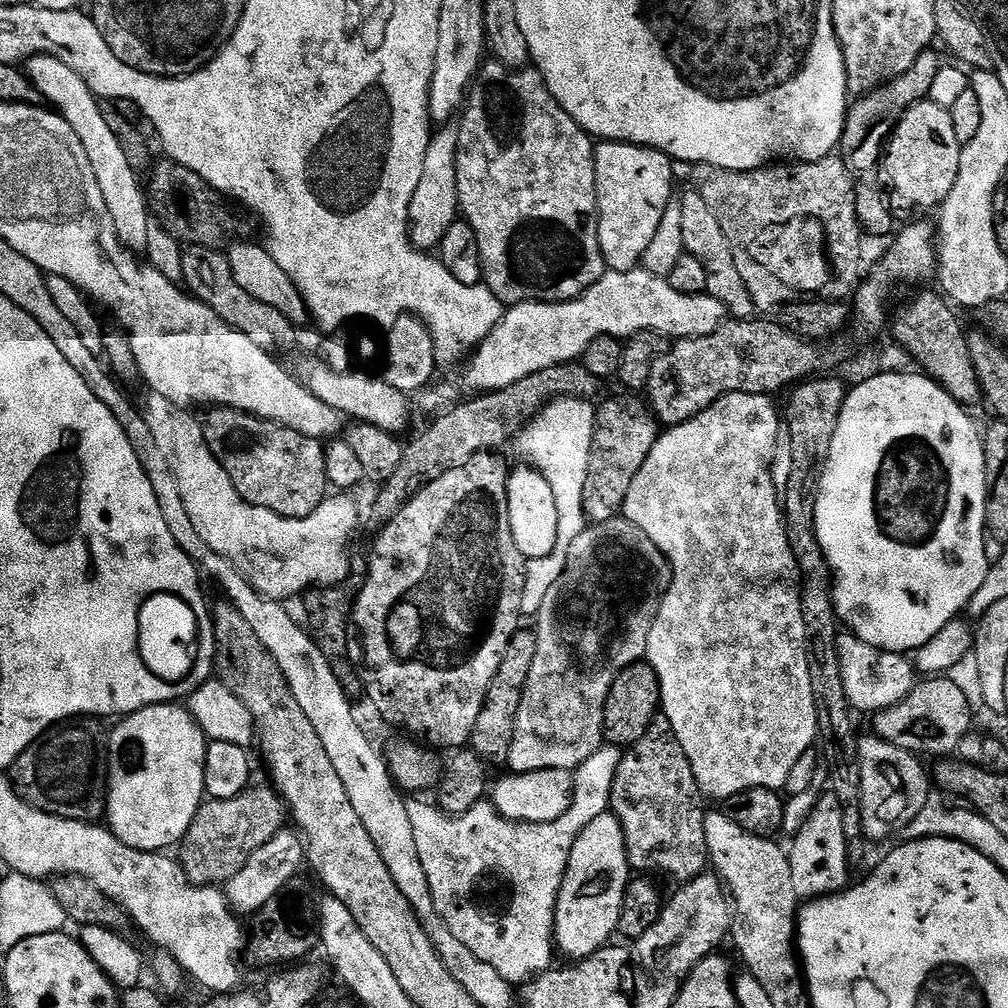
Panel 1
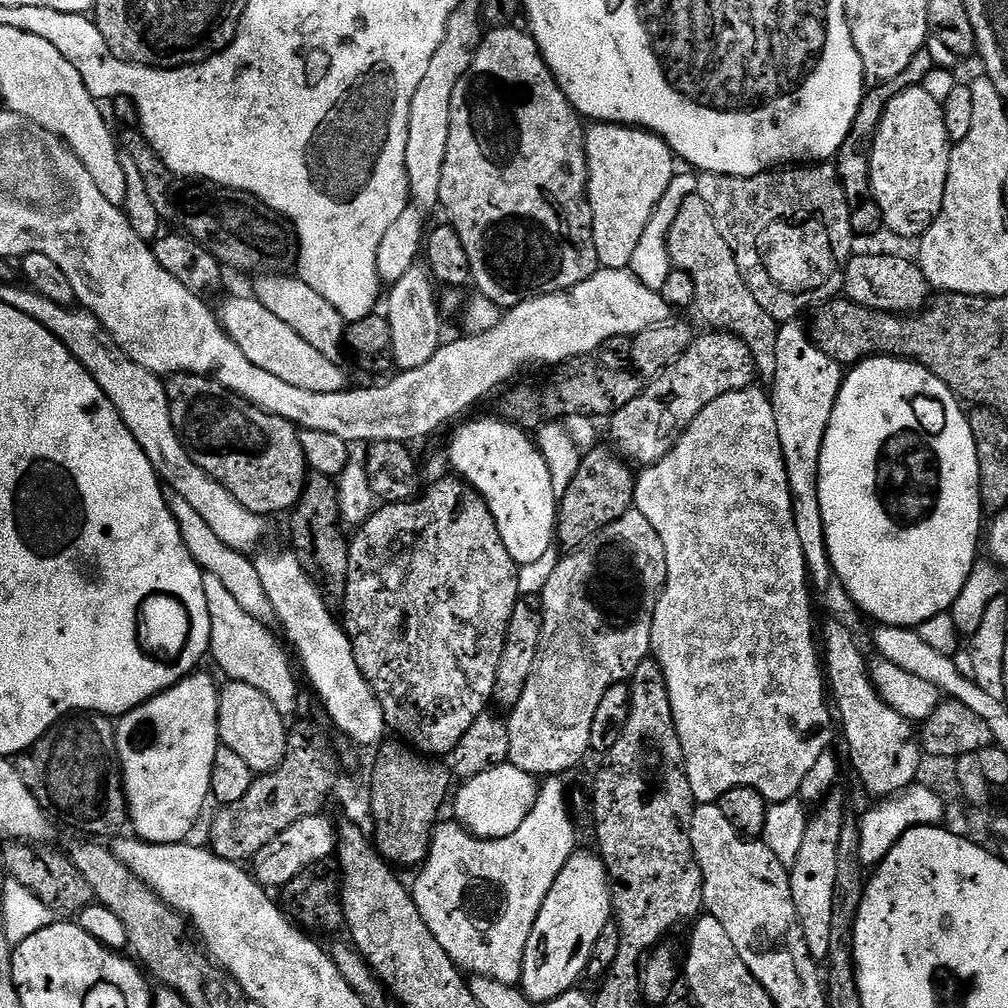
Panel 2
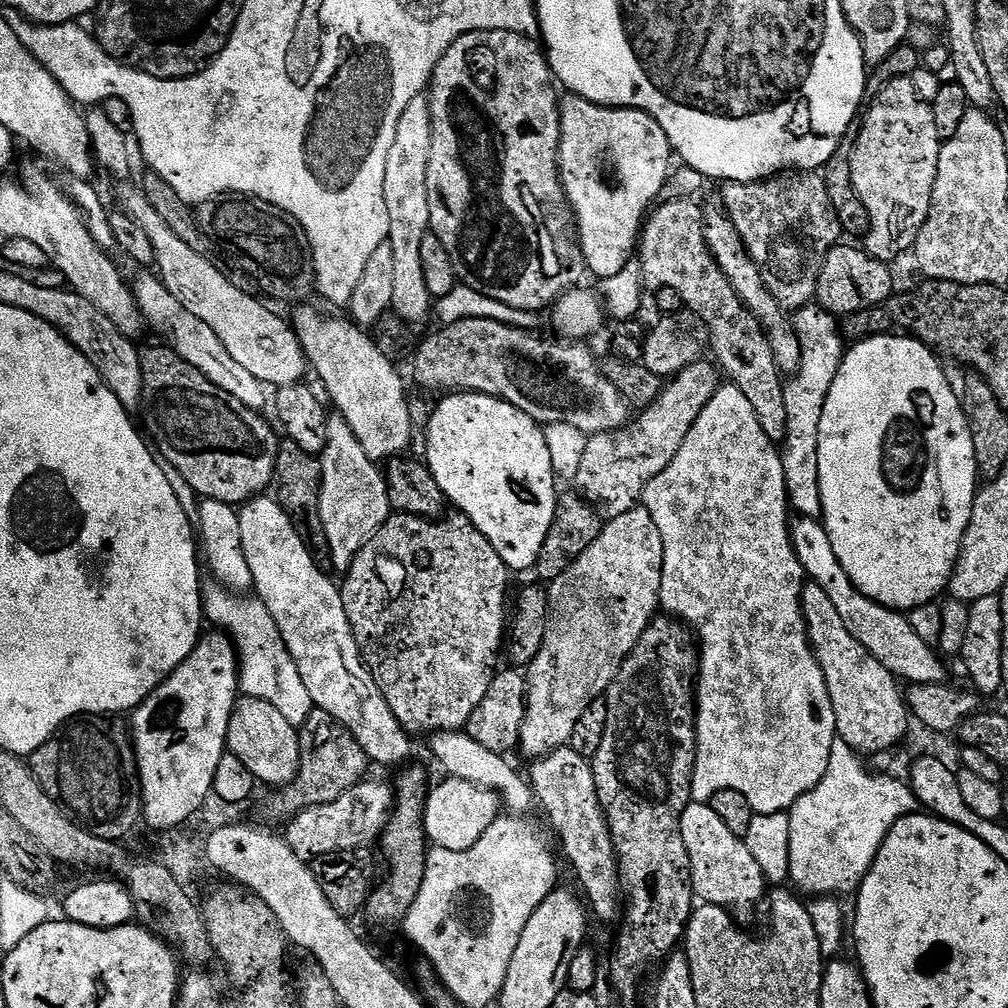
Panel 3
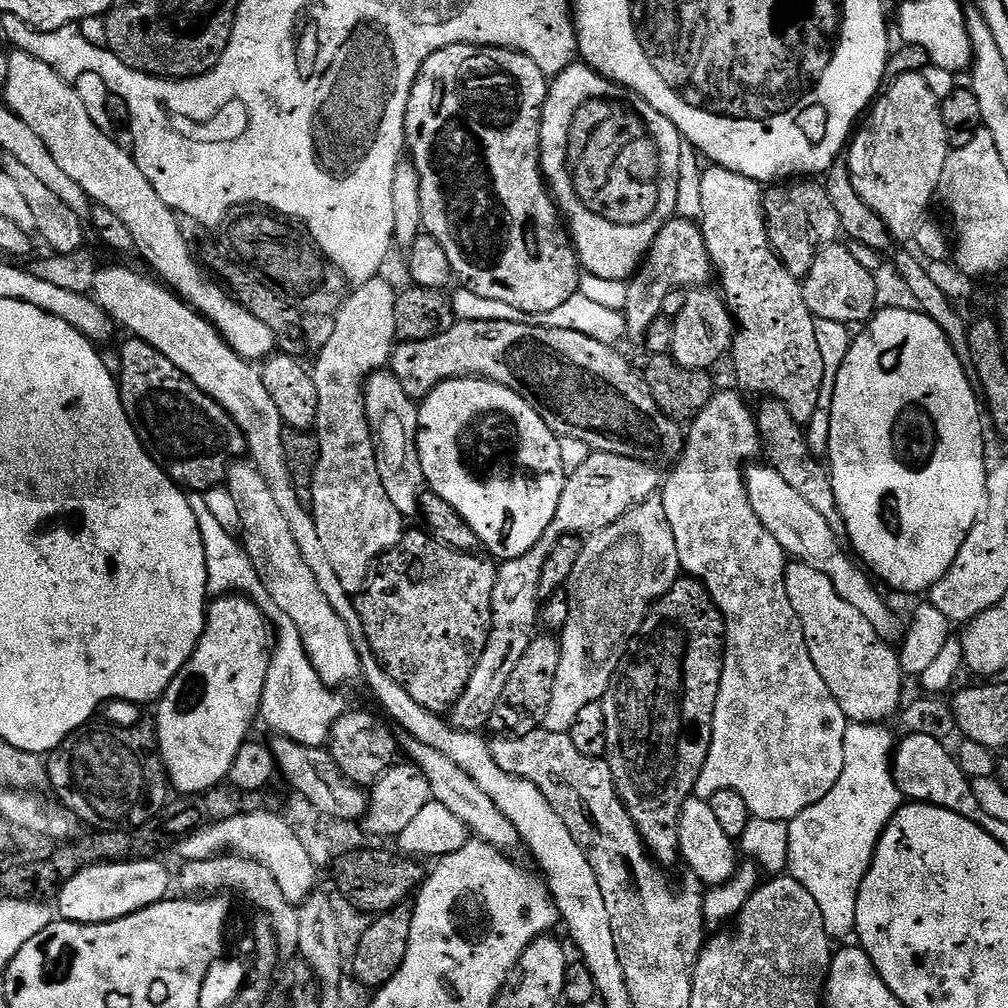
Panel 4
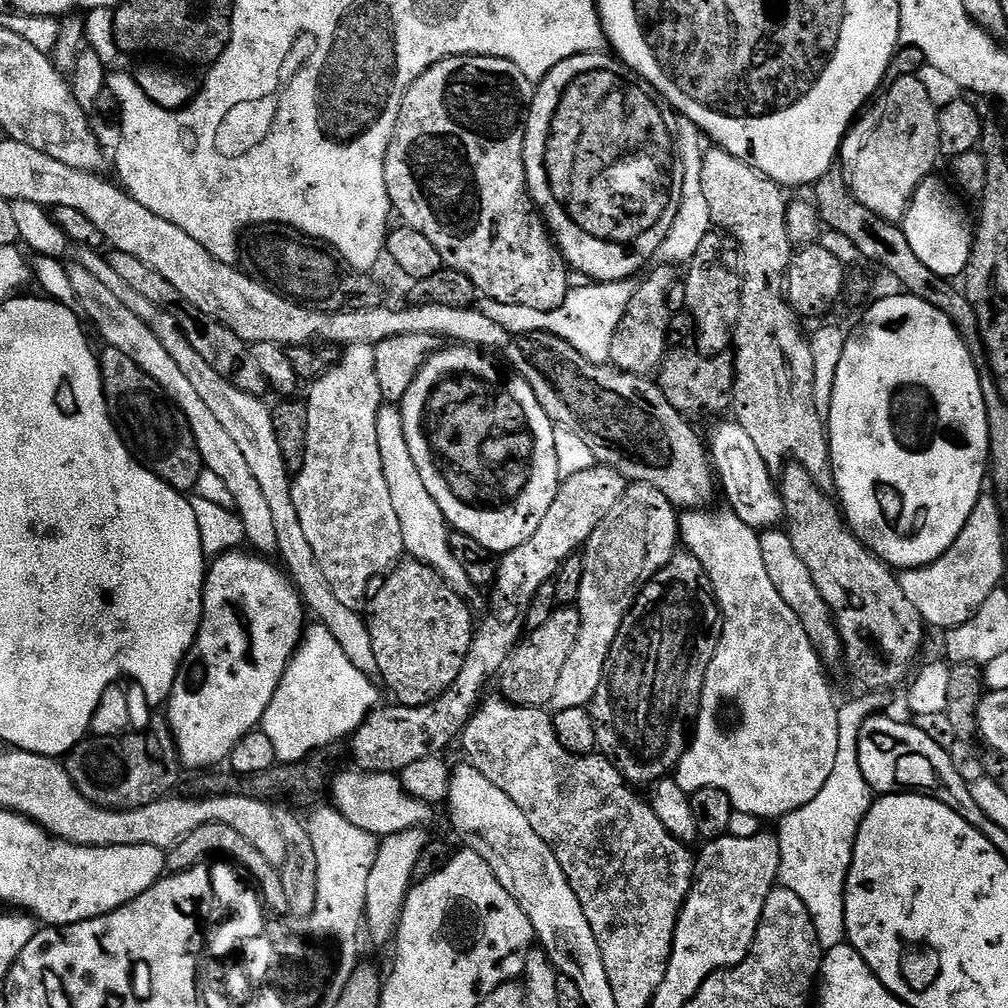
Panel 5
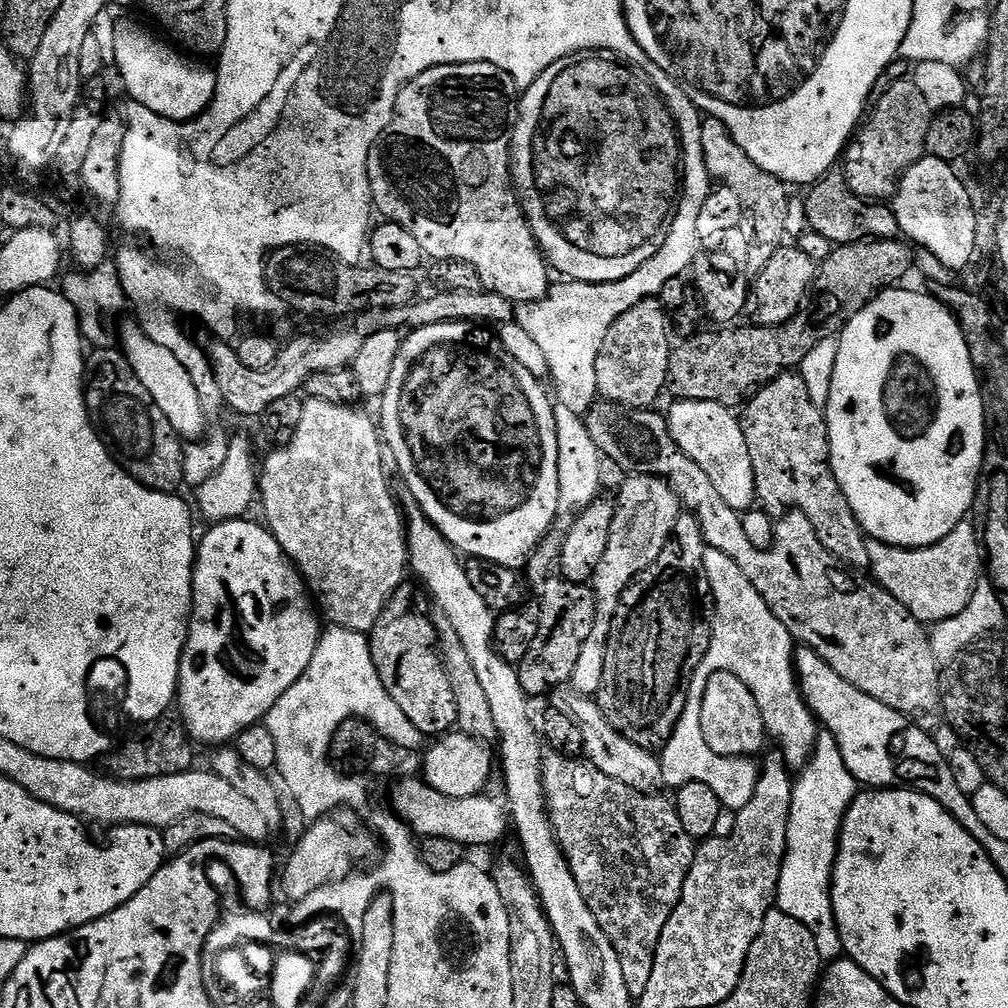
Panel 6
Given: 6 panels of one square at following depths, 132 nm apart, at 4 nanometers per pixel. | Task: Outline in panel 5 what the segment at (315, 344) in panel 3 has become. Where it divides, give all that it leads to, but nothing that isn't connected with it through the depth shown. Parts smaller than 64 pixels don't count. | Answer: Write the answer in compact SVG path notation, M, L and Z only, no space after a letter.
M381 407L378 414L378 454L382 454L382 470L386 474L386 487L390 490L390 502L394 502L394 514L398 514L398 526L402 526L402 542L405 553L413 560L420 560L430 566L463 600L475 601L478 590L470 582L466 570L454 562L450 550L450 525L448 519L438 510L438 502L430 498L430 490L422 483L418 465L410 458L410 446L406 446L406 430L402 426L399 407Z

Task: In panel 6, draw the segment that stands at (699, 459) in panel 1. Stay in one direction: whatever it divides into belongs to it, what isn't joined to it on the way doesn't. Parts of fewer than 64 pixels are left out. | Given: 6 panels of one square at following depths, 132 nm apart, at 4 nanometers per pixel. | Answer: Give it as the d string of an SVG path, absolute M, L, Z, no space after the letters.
M705 547L704 579L707 591L710 593L711 607L712 604L716 607L716 613L713 611L710 616L712 626L710 646L708 653L697 666L696 673L692 675L691 683L696 684L696 688L692 686L687 689L684 697L684 711L676 727L672 729L672 736L663 745L660 765L664 775L663 783L669 784L669 789L675 790L690 782L706 782L706 786L710 786L710 790L714 790L714 794L718 794L720 803L725 809L738 810L742 806L746 806L746 802L750 802L750 798L754 794L758 764L755 764L757 761L752 758L719 756L714 754L714 750L710 750L710 746L706 746L700 729L700 703L704 693L703 688L708 679L716 672L729 672L745 684L750 690L750 694L754 694L754 702L758 702L765 733L771 739L773 736L780 743L781 750L779 749L779 751L789 769L800 770L808 763L818 739L818 731L816 732L818 721L812 715L812 711L808 709L808 704L804 701L803 696L800 695L800 685L796 679L794 667L794 641L790 630L786 630L786 626L782 626L782 622L778 622L778 618L774 618L770 606L766 606L766 602L762 602L762 596L758 594L758 590L754 590L754 586L750 586L746 574L742 574L742 570L738 570L735 562L726 558L726 554L722 554L722 550Z

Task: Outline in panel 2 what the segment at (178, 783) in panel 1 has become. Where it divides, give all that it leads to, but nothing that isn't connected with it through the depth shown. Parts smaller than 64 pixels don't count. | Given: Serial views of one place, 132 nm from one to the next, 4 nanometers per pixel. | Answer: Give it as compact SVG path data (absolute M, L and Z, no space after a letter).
M197 670L191 676L185 676L178 681L173 688L168 688L164 692L159 692L154 698L150 698L144 704L140 704L132 712L126 712L119 717L116 724L116 753L120 759L120 773L124 775L124 793L128 799L128 818L130 828L139 839L147 844L178 844L189 839L192 827L196 824L196 819L204 812L204 803L209 803L212 795L212 771L214 770L214 758L221 751L220 743L220 723L218 722L218 706L220 705L220 688L204 670Z

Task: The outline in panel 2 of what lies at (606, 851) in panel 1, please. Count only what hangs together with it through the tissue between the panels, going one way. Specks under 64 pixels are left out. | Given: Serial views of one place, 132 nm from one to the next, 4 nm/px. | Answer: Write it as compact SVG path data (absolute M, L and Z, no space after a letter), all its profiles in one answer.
M595 851L573 852L566 866L562 866L558 878L554 878L554 886L550 886L550 894L546 894L542 910L538 910L534 930L530 930L530 942L526 942L519 983L526 998L538 1006L546 1006L554 998L573 991L577 987L576 979L583 977L587 973L588 965L592 963L594 942L598 942L602 930L606 930L612 919L612 882L608 878L608 868Z

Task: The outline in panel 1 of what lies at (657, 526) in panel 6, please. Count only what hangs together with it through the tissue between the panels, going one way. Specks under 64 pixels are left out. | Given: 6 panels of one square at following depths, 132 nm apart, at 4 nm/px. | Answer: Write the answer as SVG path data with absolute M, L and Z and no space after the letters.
M623 518L607 520L585 528L584 532L578 534L578 538L574 538L574 542L566 549L566 556L568 556L568 565L563 565L558 582L554 582L554 586L550 586L550 590L542 602L542 610L535 621L537 624L534 625L536 634L534 666L530 666L530 678L524 687L522 706L518 706L516 725L514 726L514 742L510 746L510 758L507 762L507 767L513 773L554 770L555 768L575 770L586 762L586 758L590 758L590 754L594 754L600 749L601 744L605 743L604 707L612 684L618 678L618 674L622 674L622 670L626 670L626 666L645 659L648 650L648 635L652 624L656 621L660 601L664 599L664 593L672 585L672 568L668 564L668 559L662 554L662 550L658 550L658 546L654 546L654 542L650 542L648 535L642 530L638 530L638 526L634 526L629 520Z

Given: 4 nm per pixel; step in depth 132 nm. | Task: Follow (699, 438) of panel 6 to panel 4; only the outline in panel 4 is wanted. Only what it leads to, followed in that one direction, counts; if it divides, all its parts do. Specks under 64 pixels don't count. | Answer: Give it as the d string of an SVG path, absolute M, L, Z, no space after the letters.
M749 463L743 469L746 494L750 498L750 506L754 506L754 514L758 514L758 522L762 522L762 526L766 526L766 530L770 530L774 538L778 538L778 546L782 546L793 561L814 566L814 570L822 570L822 574L826 574L826 578L834 582L834 590L838 590L838 594L842 594L842 598L846 598L846 602L850 602L850 606L859 610L862 618L866 618L866 622L874 626L874 634L878 634L878 638L893 646L899 645L904 639L905 621L900 621L888 609L883 594L875 588L877 585L870 579L869 573L847 551L844 553L840 549L837 529L826 522L826 518L822 518L822 514L818 514L818 510L814 510L814 506L810 506L806 498L802 498L800 490L794 487L791 480L786 479L784 473L774 466L768 465L767 468L760 463Z

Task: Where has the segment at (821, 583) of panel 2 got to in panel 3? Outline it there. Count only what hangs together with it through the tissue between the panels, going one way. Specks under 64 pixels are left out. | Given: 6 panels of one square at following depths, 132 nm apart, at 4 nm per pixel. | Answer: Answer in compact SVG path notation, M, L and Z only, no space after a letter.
M818 302L795 309L794 323L804 357L800 360L800 369L784 385L788 435L782 455L791 507L795 511L797 508L801 517L816 518L824 510L819 478L820 427L830 388L834 386L834 378L839 374L840 364L844 361L846 340L837 317L826 311Z

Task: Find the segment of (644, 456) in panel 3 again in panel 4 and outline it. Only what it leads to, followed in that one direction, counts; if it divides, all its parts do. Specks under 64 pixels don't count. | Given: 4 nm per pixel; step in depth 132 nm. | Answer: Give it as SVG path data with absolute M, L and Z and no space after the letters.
M592 450L578 470L567 473L562 498L558 498L558 510L554 510L554 518L550 526L546 526L546 534L542 534L542 538L538 538L536 545L526 550L522 558L505 560L497 567L488 641L466 690L451 709L452 727L479 733L488 728L494 706L498 706L498 698L502 698L502 690L506 690L510 674L514 674L514 666L518 666L522 654L526 654L526 646L530 646L530 642L538 635L542 607L538 578L542 578L542 566L546 558L550 558L550 550L554 550L554 546L558 546L558 542L567 536L579 537L580 532L600 532L618 522L618 518L622 518L622 514L626 514L635 504L657 495L662 488L660 472L661 469L655 464L644 464L634 458Z

